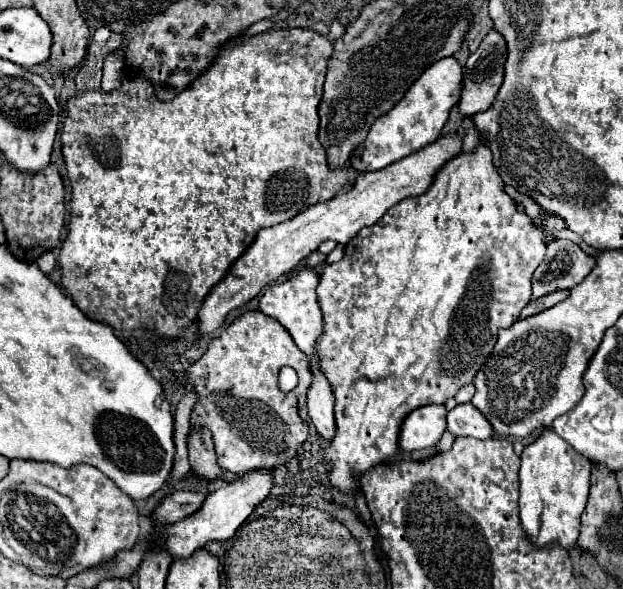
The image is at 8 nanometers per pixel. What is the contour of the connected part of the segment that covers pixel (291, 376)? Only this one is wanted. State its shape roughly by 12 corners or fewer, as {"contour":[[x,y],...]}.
{"contour":[[283,367],[278,385],[283,392],[296,387],[298,376],[291,367]]}

